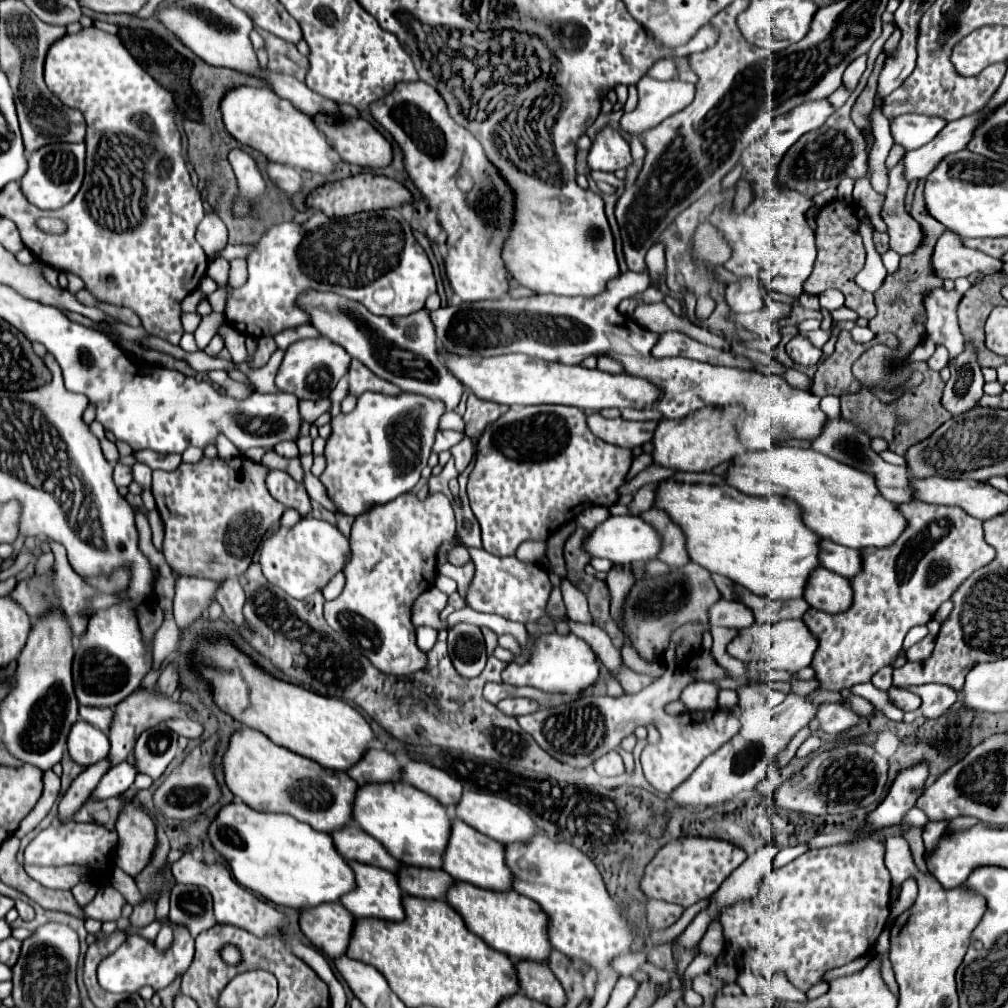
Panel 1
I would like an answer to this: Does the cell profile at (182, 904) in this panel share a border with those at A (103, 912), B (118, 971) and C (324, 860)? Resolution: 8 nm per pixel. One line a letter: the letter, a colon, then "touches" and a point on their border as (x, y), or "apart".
A: apart
B: touches (187, 930)
C: apart

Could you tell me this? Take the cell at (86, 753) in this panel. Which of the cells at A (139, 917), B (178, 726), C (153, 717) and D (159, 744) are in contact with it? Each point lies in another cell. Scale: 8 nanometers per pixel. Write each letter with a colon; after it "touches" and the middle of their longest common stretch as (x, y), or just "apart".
A: apart
B: apart
C: touches (109, 744)
D: apart

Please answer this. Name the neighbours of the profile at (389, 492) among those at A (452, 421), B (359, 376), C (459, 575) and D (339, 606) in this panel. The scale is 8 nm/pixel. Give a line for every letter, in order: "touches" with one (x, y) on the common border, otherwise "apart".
A: touches (439, 419)
B: touches (380, 392)
C: apart
D: touches (383, 503)

